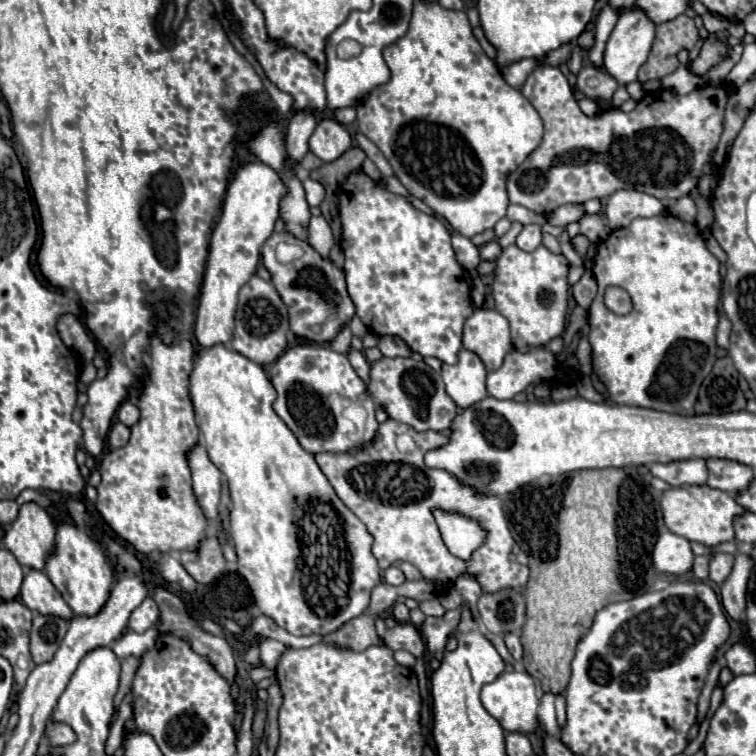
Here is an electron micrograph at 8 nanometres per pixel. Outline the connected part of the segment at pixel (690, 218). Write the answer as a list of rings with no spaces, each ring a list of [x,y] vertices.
[[[685,196],[685,198],[679,198],[673,206],[671,206],[671,210],[669,210],[673,216],[677,216],[677,218],[681,218],[683,222],[695,222],[695,216],[697,216],[697,208],[695,208],[695,204],[693,204],[693,200],[689,198],[689,196]]]

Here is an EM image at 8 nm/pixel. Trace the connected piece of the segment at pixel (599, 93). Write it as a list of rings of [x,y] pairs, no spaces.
[[[585,64],[577,74],[577,90],[589,100],[605,100],[609,104],[617,88],[619,84],[611,76],[591,64]]]

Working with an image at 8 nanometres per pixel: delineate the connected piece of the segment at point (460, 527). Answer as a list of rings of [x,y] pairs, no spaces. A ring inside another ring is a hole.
[[[435,510],[435,520],[439,524],[443,542],[447,544],[449,552],[457,558],[467,560],[471,556],[471,552],[477,546],[481,546],[485,540],[485,530],[477,522],[461,516],[461,514]]]

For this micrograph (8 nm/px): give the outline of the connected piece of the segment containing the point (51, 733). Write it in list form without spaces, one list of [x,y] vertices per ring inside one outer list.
[[[47,722],[47,730],[45,736],[51,744],[55,746],[63,746],[63,744],[71,744],[75,742],[75,734],[67,724],[57,724],[57,722]]]

